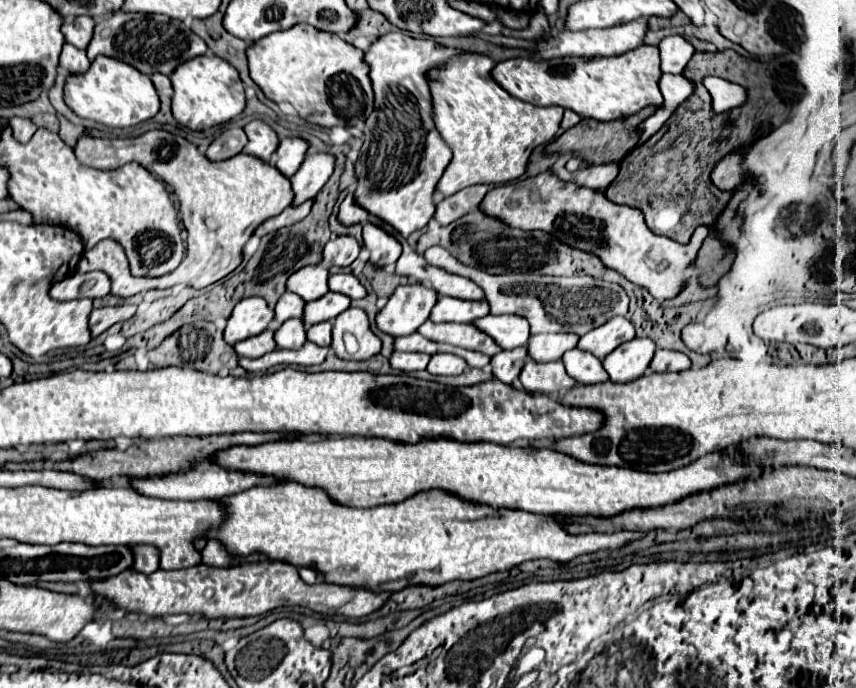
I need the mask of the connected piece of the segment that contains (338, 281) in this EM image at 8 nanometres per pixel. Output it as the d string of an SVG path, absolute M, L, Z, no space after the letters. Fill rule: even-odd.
M337 273L329 277L329 289L335 293L343 293L351 299L363 299L367 297L365 287L359 283L359 279L353 273Z

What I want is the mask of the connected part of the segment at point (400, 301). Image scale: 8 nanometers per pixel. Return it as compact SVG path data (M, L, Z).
M423 283L399 285L377 315L379 331L391 337L415 333L429 319L437 297L437 291L433 291L433 287L425 287Z

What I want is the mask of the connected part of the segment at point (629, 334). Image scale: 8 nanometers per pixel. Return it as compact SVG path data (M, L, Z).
M613 317L605 325L585 333L579 339L577 347L581 351L593 353L599 359L605 359L615 347L619 347L621 343L625 343L633 337L635 337L635 329L633 329L631 321L627 321L625 317Z

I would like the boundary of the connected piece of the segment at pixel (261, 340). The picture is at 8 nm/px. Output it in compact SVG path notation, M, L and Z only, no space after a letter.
M267 329L263 333L259 333L257 337L249 337L245 341L239 341L235 345L235 351L239 357L261 357L269 351L277 349L277 343L273 339L273 331Z

